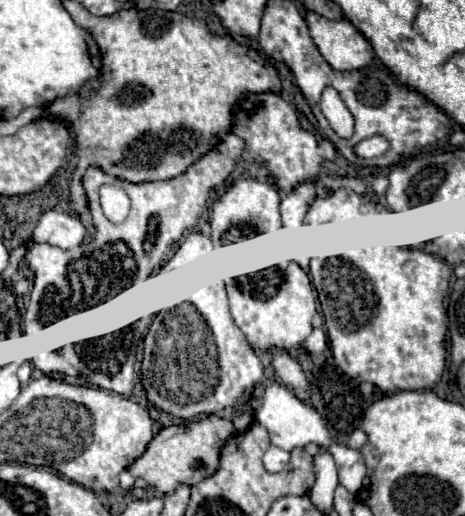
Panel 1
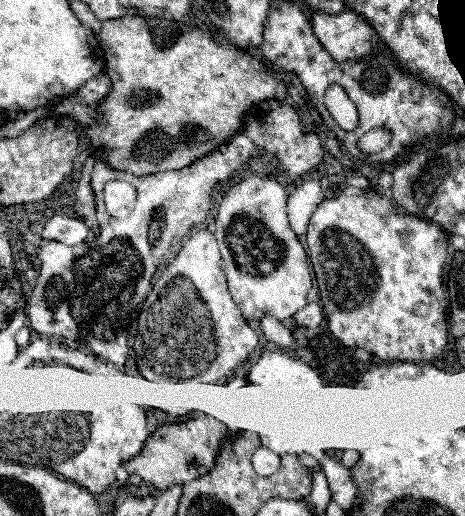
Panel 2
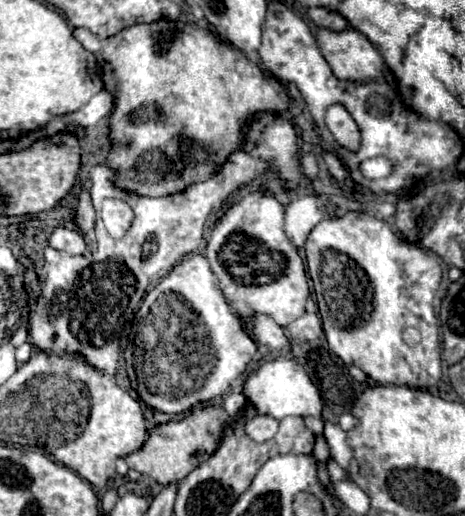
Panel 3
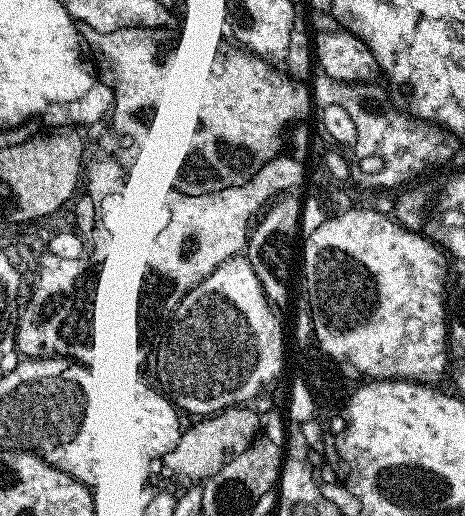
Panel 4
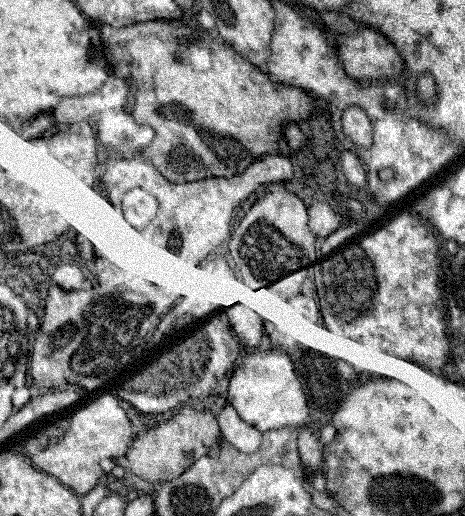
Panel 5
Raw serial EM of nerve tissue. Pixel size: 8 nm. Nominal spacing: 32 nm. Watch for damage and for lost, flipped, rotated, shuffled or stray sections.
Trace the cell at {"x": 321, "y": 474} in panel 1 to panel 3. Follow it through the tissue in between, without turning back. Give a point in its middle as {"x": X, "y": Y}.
{"x": 321, "y": 450}

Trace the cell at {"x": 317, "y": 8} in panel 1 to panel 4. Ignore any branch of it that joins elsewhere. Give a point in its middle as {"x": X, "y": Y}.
{"x": 324, "y": 23}

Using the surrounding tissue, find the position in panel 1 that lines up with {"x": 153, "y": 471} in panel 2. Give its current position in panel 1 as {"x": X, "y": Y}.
{"x": 158, "y": 475}

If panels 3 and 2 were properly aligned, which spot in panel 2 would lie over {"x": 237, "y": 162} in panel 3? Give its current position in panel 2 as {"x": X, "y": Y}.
{"x": 244, "y": 146}

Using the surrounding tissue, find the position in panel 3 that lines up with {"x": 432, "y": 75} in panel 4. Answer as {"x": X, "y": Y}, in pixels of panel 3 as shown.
{"x": 437, "y": 75}

